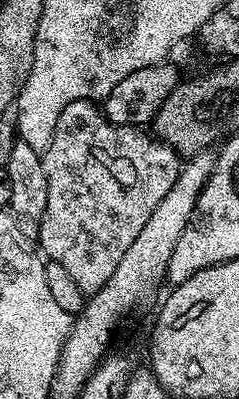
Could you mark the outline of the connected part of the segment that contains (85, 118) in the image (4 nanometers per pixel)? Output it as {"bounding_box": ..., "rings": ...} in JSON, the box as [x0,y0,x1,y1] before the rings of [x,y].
{"bounding_box":[37,100,180,292],"rings":[[[81,100],[64,106],[52,142],[45,145],[42,165],[48,174],[48,206],[40,222],[37,243],[40,248],[42,244],[41,251],[47,257],[50,255],[53,263],[68,270],[82,292],[99,292],[108,278],[116,274],[120,258],[136,242],[140,230],[144,230],[144,222],[152,218],[152,210],[160,206],[160,198],[172,190],[172,182],[176,182],[180,171],[180,157],[149,131],[132,124],[112,124],[97,103]]]}

